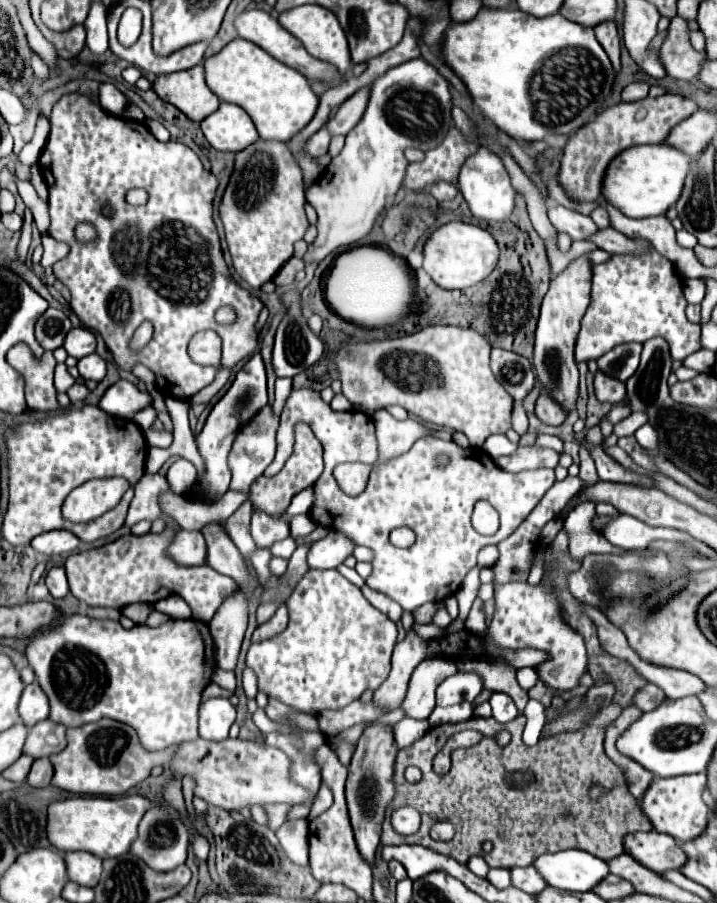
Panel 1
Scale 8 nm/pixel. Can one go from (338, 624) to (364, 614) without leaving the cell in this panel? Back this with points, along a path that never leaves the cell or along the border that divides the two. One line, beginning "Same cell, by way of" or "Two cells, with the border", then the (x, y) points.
Same cell, by way of (350, 615)

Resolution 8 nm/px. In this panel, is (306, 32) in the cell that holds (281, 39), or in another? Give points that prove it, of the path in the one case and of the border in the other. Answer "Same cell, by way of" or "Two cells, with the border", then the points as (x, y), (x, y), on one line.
Two cells, with the border (278, 20), (279, 24), (287, 29), (287, 32), (290, 32), (303, 43), (305, 50), (311, 56), (332, 64), (338, 70), (341, 80)

